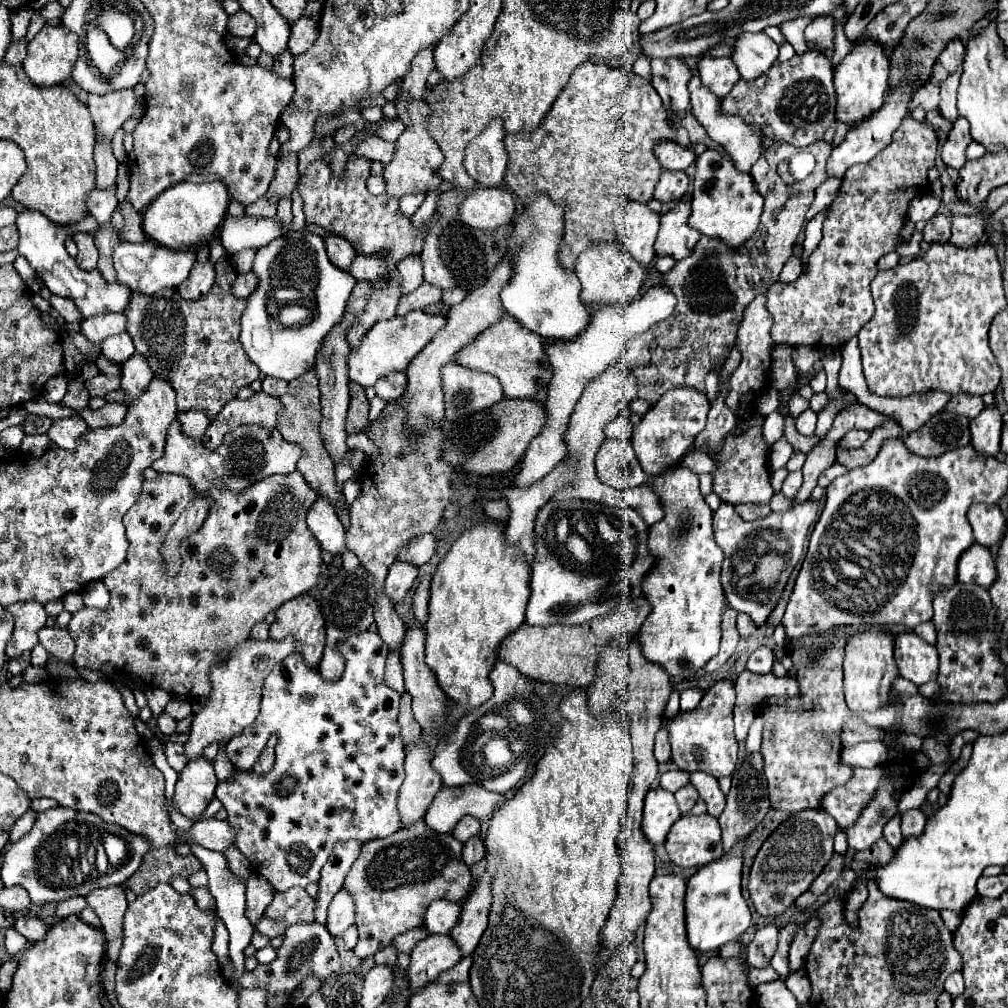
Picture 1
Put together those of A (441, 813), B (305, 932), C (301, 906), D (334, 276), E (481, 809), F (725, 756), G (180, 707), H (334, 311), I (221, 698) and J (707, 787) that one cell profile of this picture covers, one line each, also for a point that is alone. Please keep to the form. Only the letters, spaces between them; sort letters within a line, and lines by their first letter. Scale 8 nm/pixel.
A E
B
C
D H
F
G
I
J

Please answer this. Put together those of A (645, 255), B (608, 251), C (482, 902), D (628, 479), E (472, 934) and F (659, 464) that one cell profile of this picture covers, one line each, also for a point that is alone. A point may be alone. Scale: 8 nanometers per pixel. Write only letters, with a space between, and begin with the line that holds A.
A
B
C E
D
F

